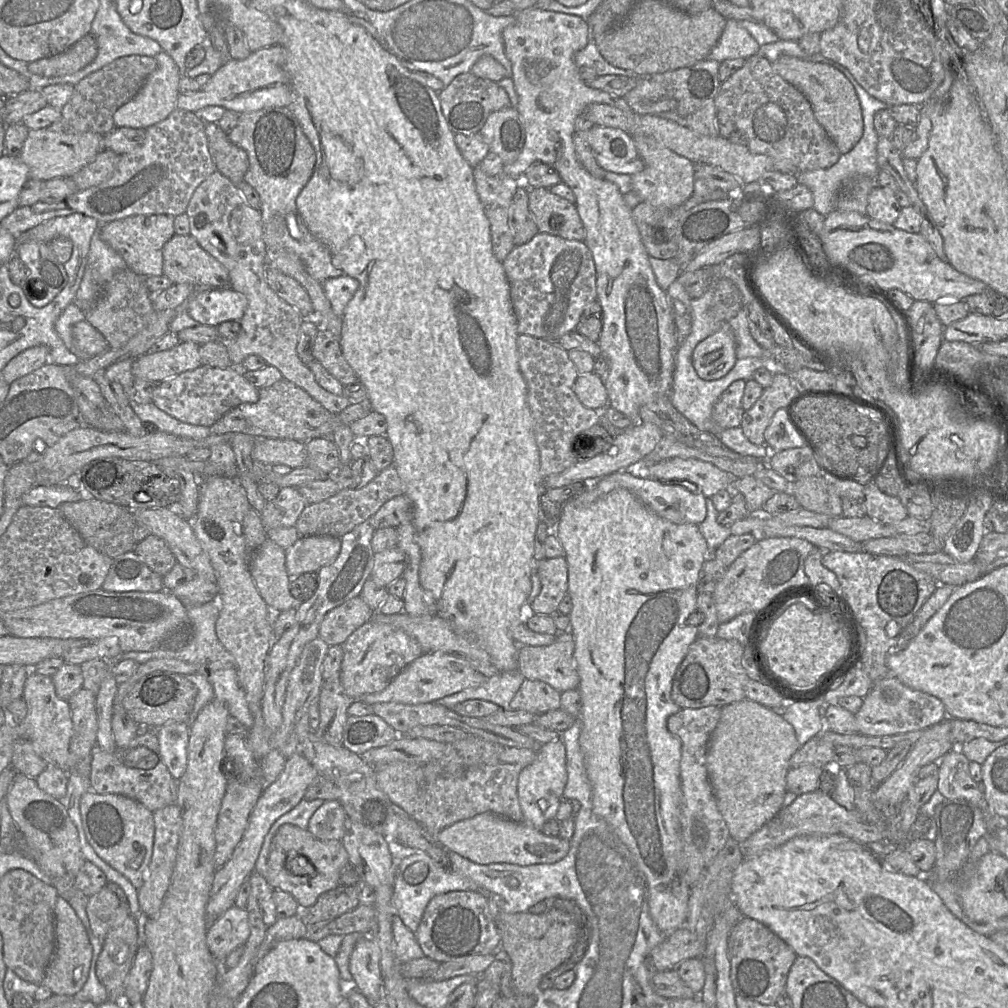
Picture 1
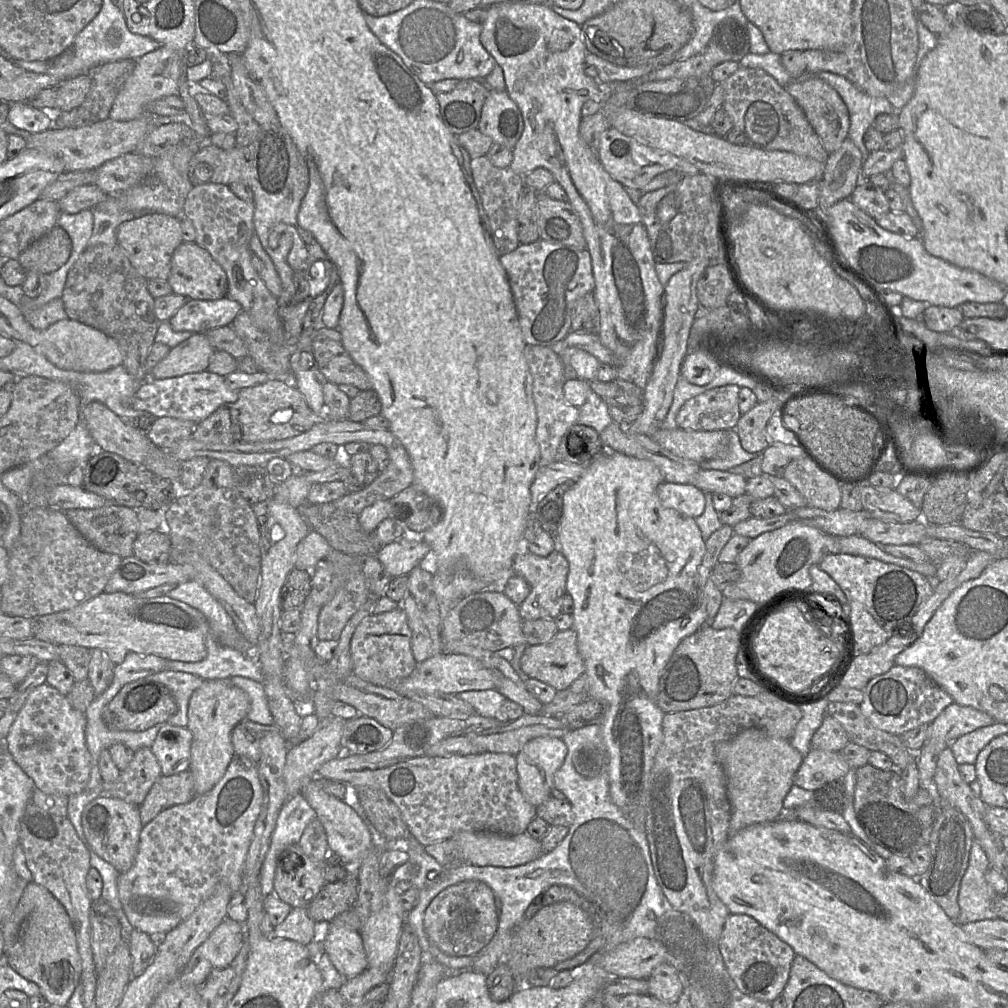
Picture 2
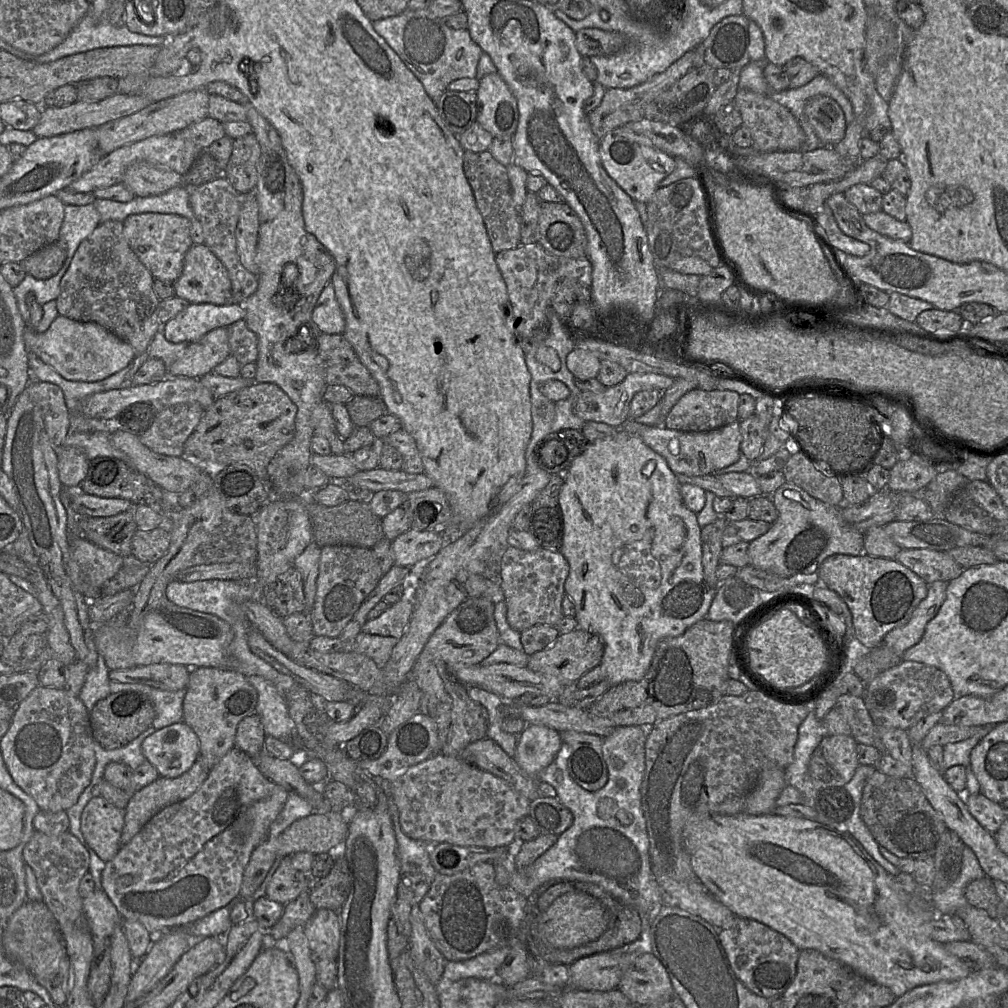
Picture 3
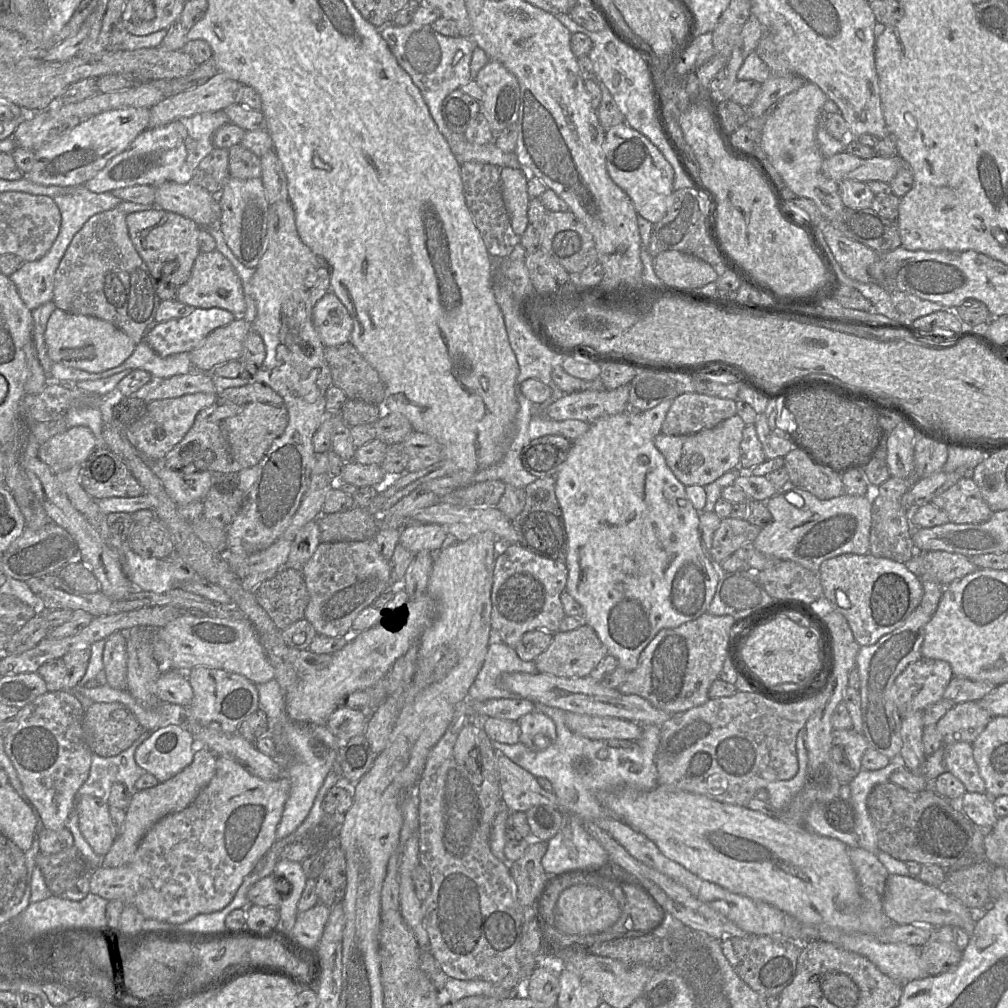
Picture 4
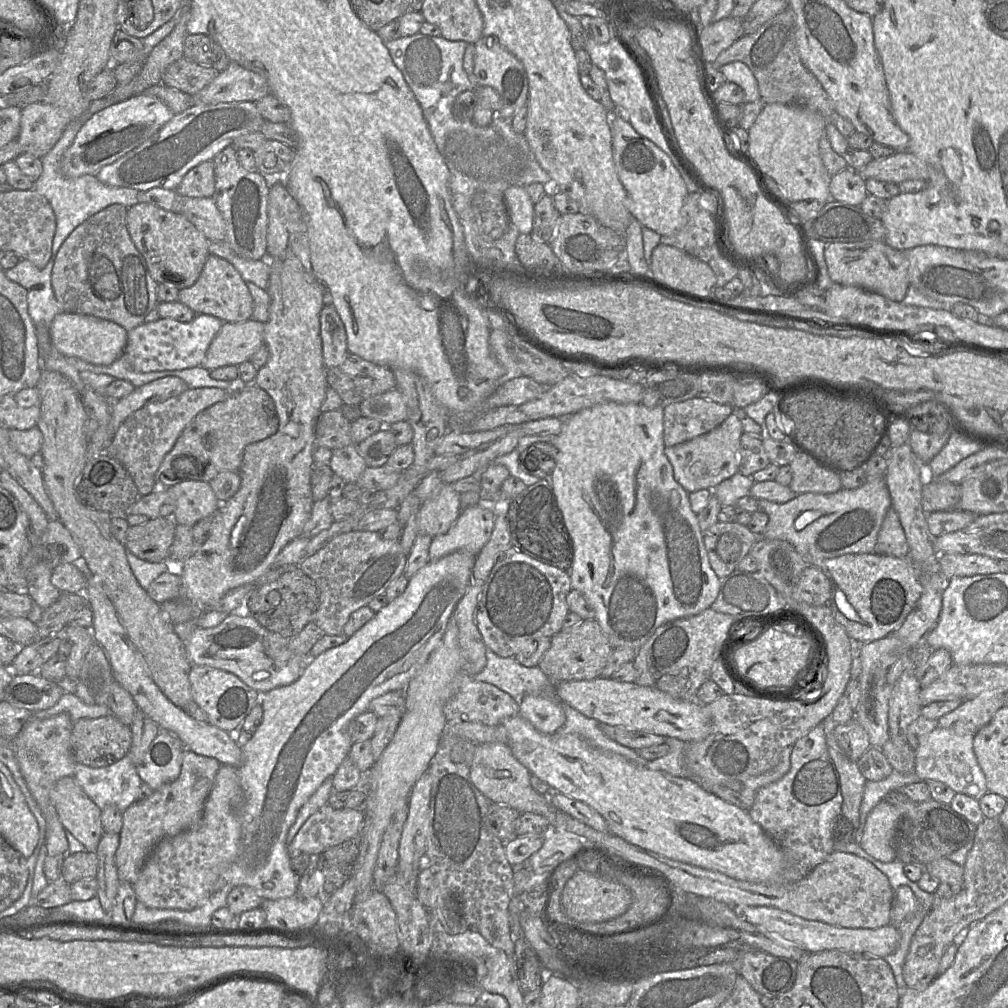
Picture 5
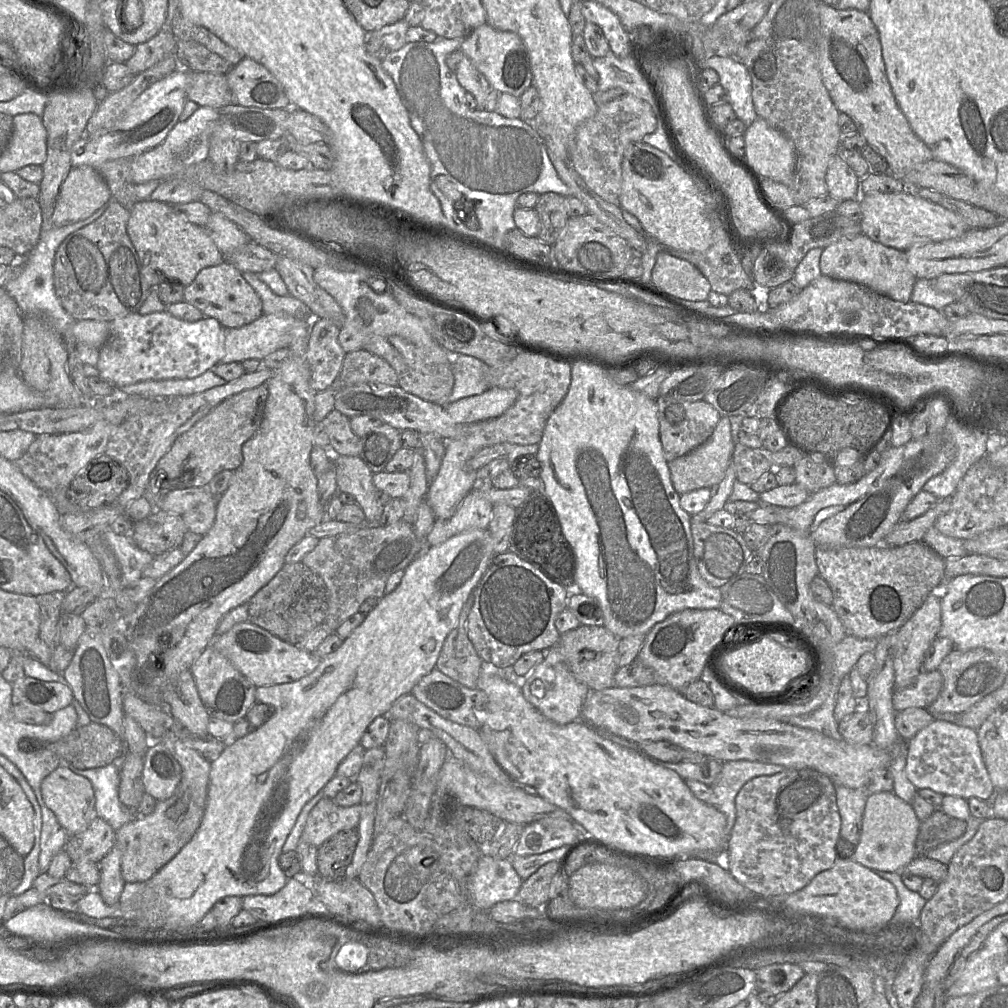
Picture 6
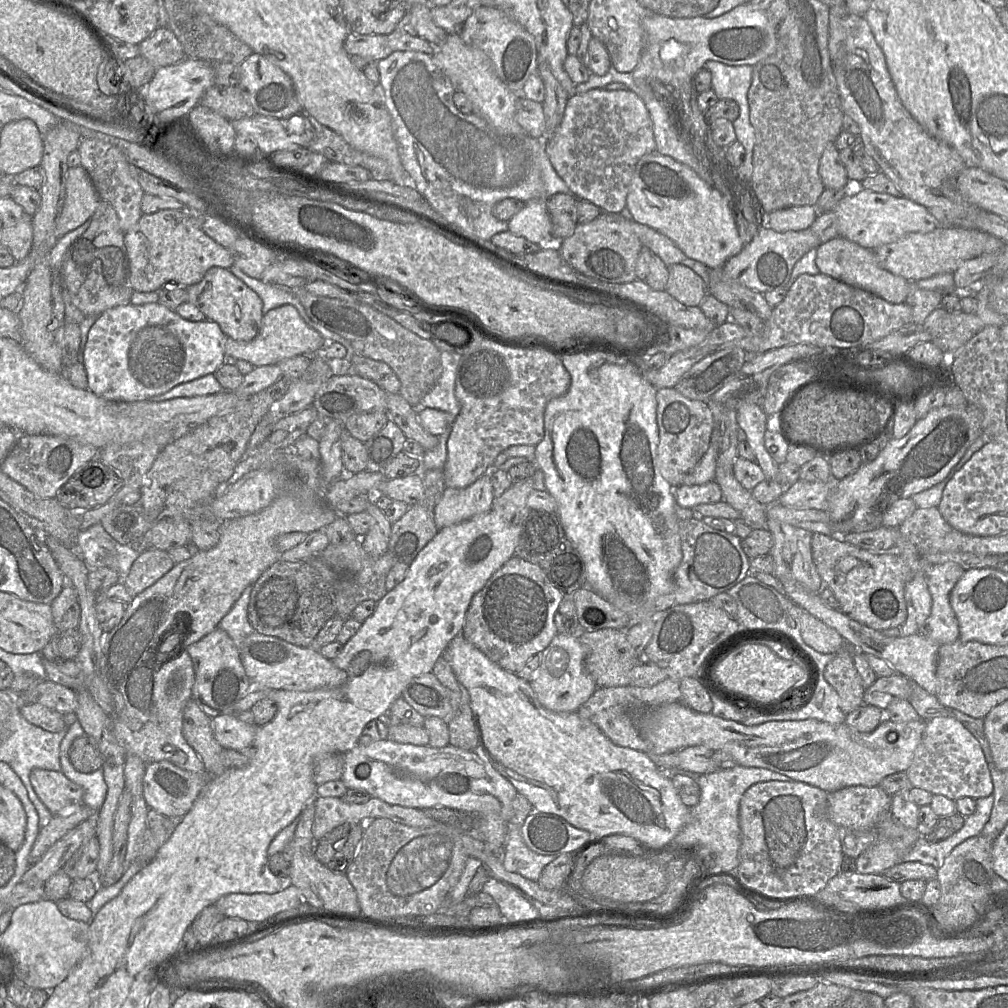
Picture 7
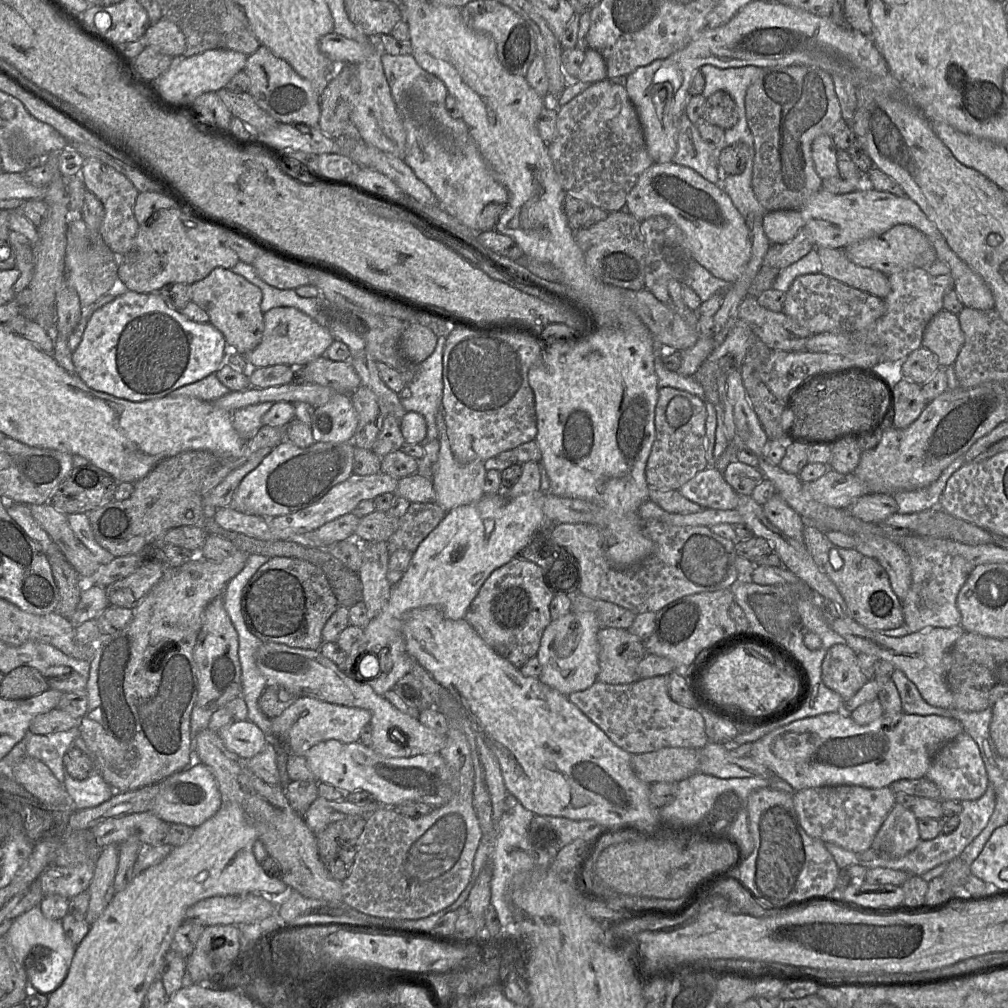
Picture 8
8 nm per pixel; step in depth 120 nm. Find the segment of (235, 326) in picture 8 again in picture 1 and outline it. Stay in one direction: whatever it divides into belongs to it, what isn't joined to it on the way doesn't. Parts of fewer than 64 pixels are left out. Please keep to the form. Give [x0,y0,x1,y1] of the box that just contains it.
[162,234,229,289]

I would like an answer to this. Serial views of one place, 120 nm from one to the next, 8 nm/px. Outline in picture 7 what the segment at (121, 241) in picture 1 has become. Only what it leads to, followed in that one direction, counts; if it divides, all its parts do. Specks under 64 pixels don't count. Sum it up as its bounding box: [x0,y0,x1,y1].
[124,209,234,292]

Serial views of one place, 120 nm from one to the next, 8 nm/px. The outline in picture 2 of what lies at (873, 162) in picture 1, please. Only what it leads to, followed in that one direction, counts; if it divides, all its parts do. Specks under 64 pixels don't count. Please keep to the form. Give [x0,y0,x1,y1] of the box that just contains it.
[793,72,896,164]

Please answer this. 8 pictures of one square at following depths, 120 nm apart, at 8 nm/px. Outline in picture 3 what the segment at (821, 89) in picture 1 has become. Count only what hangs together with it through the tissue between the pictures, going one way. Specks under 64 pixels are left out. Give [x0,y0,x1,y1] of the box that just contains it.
[804,97,845,146]

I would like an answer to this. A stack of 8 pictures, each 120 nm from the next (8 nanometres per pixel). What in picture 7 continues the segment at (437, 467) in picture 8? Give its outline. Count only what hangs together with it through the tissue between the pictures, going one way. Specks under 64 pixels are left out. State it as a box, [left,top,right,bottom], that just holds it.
[434,474,494,530]

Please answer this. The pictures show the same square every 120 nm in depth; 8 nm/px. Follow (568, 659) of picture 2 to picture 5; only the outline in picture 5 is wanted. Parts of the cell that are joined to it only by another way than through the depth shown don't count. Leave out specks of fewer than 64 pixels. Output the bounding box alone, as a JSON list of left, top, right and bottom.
[538,620,614,683]

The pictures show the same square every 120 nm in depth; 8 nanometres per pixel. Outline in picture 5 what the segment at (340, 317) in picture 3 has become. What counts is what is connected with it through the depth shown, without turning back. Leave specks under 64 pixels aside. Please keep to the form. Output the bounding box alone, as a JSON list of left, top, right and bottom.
[319,303,347,366]

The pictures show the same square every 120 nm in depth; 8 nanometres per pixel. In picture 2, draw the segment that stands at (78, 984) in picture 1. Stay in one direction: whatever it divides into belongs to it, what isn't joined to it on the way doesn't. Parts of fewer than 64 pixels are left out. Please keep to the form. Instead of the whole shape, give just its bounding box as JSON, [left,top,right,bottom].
[3,883,82,1007]

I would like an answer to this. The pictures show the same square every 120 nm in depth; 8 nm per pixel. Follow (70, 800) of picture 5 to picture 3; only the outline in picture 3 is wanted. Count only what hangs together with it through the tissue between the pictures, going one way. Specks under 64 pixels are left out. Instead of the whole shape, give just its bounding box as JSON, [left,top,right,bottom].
[81,796,125,862]

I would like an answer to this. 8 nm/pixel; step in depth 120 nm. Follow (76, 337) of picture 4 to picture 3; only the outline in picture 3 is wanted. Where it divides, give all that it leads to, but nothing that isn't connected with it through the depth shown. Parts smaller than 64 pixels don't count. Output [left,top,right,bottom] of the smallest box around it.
[23,315,134,382]

